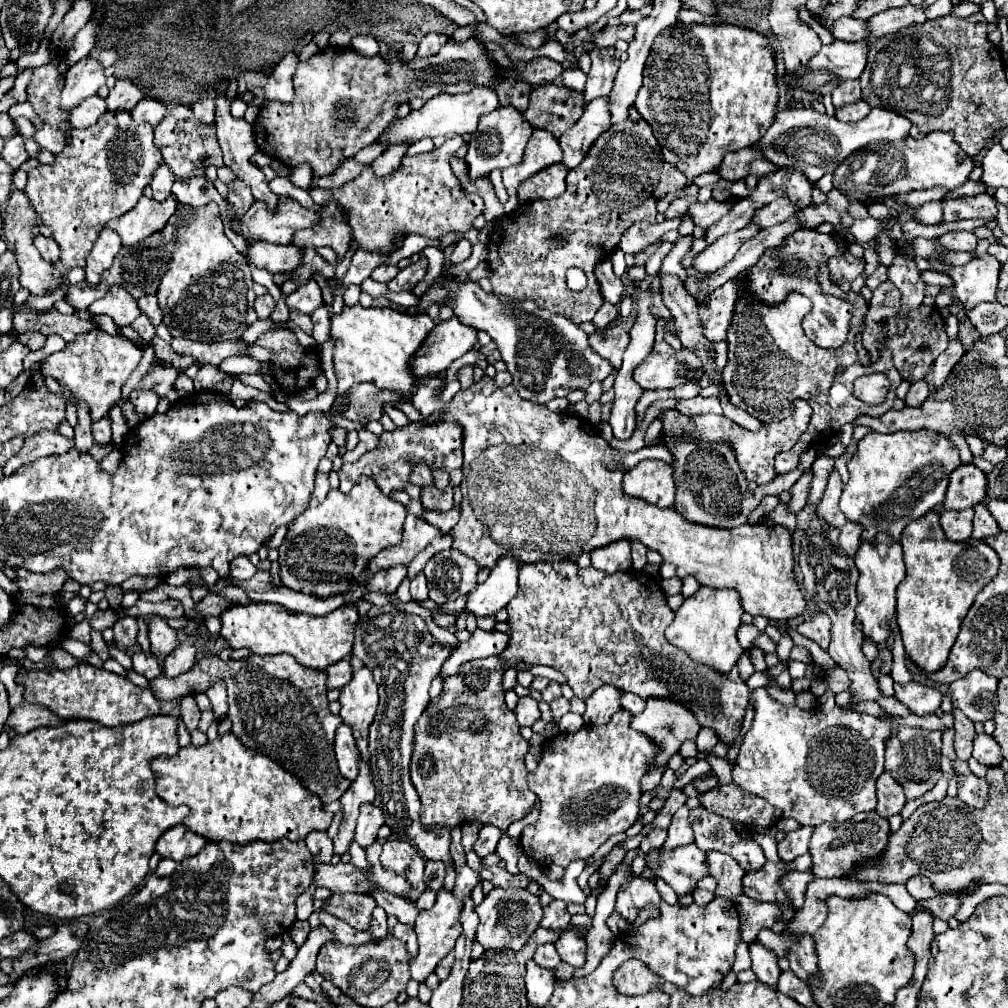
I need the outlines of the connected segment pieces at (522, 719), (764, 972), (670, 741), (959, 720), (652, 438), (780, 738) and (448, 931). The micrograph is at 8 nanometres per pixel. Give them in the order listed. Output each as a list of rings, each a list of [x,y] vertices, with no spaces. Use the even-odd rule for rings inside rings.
[[[520,698],[518,708],[516,708],[516,718],[520,726],[528,726],[532,728],[532,724],[540,718],[540,710],[538,710],[538,702],[534,698]]]
[[[754,940],[750,944],[750,958],[752,958],[752,972],[756,978],[772,988],[776,988],[776,978],[780,976],[780,968],[776,962],[776,954],[768,950],[764,944]]]
[[[656,698],[646,702],[644,714],[634,716],[630,726],[662,744],[662,752],[656,756],[656,762],[652,762],[650,770],[664,768],[678,752],[682,742],[696,738],[700,732],[700,724],[696,718],[692,718],[692,714],[688,714],[688,710],[682,710],[682,706],[676,702]]]
[[[960,710],[954,712],[954,752],[960,760],[968,760],[972,754],[972,738],[974,738],[974,724],[960,714]]]
[[[659,415],[652,421],[648,429],[646,430],[644,438],[646,446],[654,445],[654,442],[656,442],[656,440],[660,437],[661,429],[662,429],[662,417],[661,415]]]
[[[764,688],[752,690],[750,700],[754,702],[756,714],[732,768],[736,786],[764,798],[802,826],[844,822],[858,812],[872,812],[876,808],[876,780],[884,772],[884,738],[888,738],[888,730],[896,732],[896,724],[856,710],[844,712],[840,706],[826,714],[818,710],[800,710],[798,706],[786,708],[776,704]]]
[[[440,888],[436,892],[436,902],[430,910],[420,912],[420,918],[416,920],[416,934],[418,934],[418,954],[414,958],[414,962],[410,964],[410,974],[414,980],[424,982],[428,974],[434,972],[434,968],[440,964],[440,960],[454,948],[458,936],[462,934],[462,926],[458,922],[460,912],[464,908],[464,902],[458,900],[452,892],[448,892],[446,888]]]

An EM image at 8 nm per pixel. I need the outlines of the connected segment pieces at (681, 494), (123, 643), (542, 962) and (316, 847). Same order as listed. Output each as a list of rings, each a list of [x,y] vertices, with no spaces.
[[[676,410],[664,412],[664,434],[668,434],[668,442],[664,442],[674,456],[674,482],[676,482],[676,504],[674,508],[694,524],[714,526],[714,528],[736,528],[742,526],[748,514],[760,504],[764,498],[758,486],[752,482],[744,482],[744,472],[736,466],[736,458],[724,444],[708,444],[698,446],[698,442],[688,442],[680,438],[680,430],[688,426],[690,418],[684,414],[676,414]]]
[[[123,616],[112,626],[114,631],[114,640],[118,648],[130,648],[132,644],[136,644],[136,619],[131,616]]]
[[[542,944],[542,946],[538,946],[532,960],[534,960],[538,966],[548,968],[548,970],[554,970],[554,968],[560,964],[560,956],[556,954],[556,948],[554,948],[552,944]]]
[[[310,832],[304,842],[306,842],[308,850],[310,850],[314,856],[320,858],[320,862],[324,862],[324,864],[330,862],[330,858],[332,858],[334,852],[332,852],[332,840],[328,838],[326,832]]]

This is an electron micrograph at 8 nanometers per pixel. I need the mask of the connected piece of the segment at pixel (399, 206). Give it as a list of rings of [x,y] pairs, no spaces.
[[[454,136],[450,140],[446,140],[440,148],[432,150],[430,154],[418,154],[418,156],[404,156],[400,166],[384,176],[384,178],[376,178],[374,172],[372,172],[372,166],[368,166],[356,180],[344,184],[342,188],[334,188],[334,190],[322,190],[322,188],[312,188],[310,196],[314,200],[314,204],[324,204],[324,202],[338,202],[340,206],[348,208],[350,212],[350,228],[352,228],[352,234],[356,238],[356,242],[360,244],[360,248],[364,250],[394,250],[394,244],[392,244],[392,238],[396,238],[396,234],[400,232],[416,232],[416,234],[422,234],[422,236],[428,236],[428,238],[442,238],[444,234],[448,232],[464,232],[468,228],[472,228],[472,220],[482,214],[482,202],[480,202],[480,196],[472,194],[472,196],[466,196],[462,192],[462,188],[458,184],[454,184],[452,188],[448,186],[448,182],[440,182],[442,180],[442,174],[444,174],[444,180],[446,176],[452,174],[450,170],[450,158],[454,156],[454,152],[462,146],[462,136]]]

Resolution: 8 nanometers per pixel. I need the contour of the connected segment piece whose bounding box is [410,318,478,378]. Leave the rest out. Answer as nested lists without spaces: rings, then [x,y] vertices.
[[[456,318],[436,324],[410,362],[410,372],[416,378],[444,372],[456,358],[472,350],[478,340],[476,330],[456,322]]]

